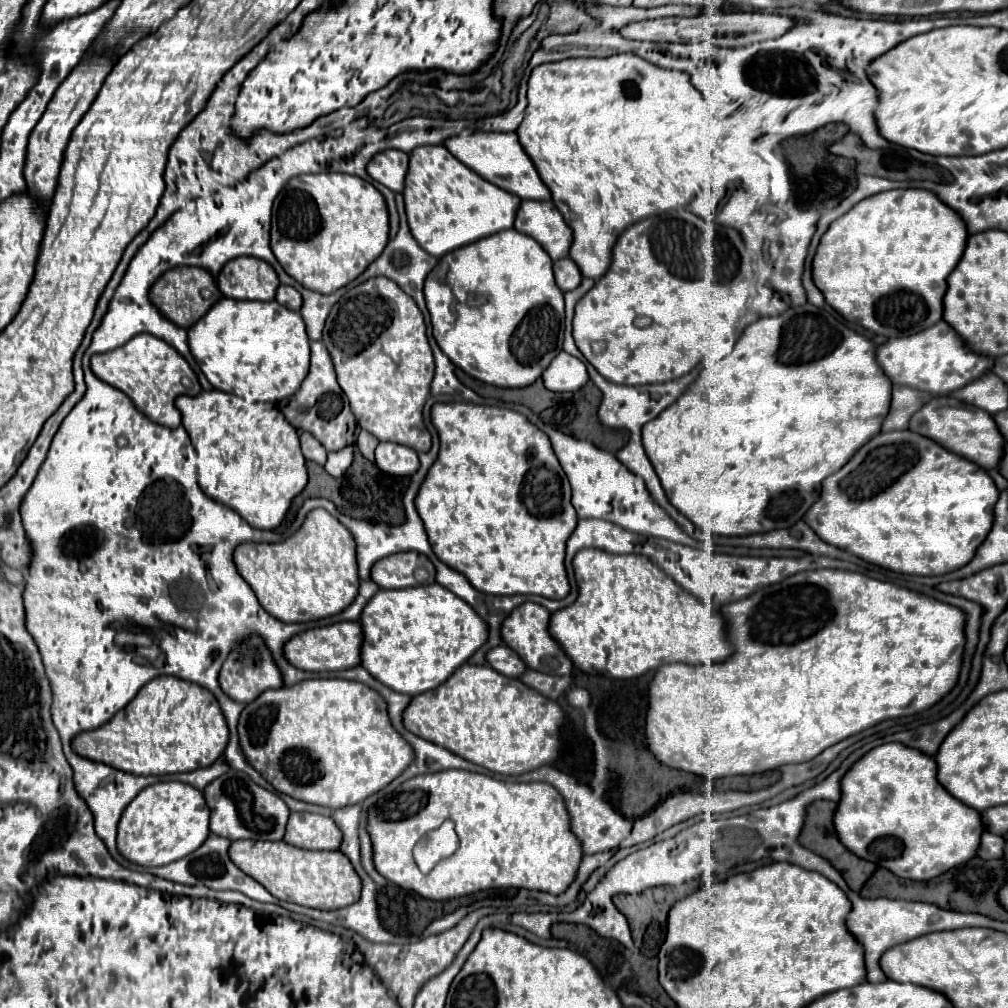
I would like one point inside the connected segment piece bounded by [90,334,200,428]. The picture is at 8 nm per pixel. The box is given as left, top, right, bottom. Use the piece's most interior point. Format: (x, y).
(151, 373)

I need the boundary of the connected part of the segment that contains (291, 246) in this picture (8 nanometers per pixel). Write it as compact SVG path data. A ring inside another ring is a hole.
M324 172L292 178L272 206L270 248L280 266L314 292L332 294L360 276L388 242L384 196L366 180Z

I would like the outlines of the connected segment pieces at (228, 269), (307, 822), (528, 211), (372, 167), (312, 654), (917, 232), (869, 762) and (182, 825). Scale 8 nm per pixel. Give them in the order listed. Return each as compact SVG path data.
M252 256L226 262L216 282L222 294L234 300L274 300L280 284L274 268Z
M292 812L284 842L306 850L338 850L342 834L332 818L310 812Z
M522 200L514 228L532 236L552 260L566 258L572 242L572 230L566 226L554 202Z
M384 150L382 154L376 154L368 164L368 174L392 192L402 192L406 170L408 154L402 150Z
M336 622L322 628L310 628L292 636L284 644L284 656L294 668L308 672L326 672L326 670L346 670L360 664L360 646L362 646L362 628L358 622Z
M890 190L890 192L880 192L878 196L870 196L862 202L858 202L850 212L846 212L844 216L840 216L836 222L832 222L832 226L826 230L826 234L820 238L816 256L812 260L812 278L814 284L818 286L818 290L824 294L826 302L840 314L844 316L848 322L858 324L874 334L886 336L886 338L898 338L898 336L910 336L916 332L922 332L930 326L934 326L936 322L942 320L942 298L946 292L946 278L950 276L950 272L954 270L954 266L958 264L964 246L966 246L966 224L962 222L960 214L950 210L944 202L938 200L938 196L930 194L928 190Z
M882 744L866 752L856 760L840 780L842 798L834 812L834 828L838 826L838 840L858 858L870 860L882 868L888 868L898 878L930 880L950 868L966 864L974 858L980 836L984 832L980 814L950 796L936 780L936 762L932 756L904 744Z
M156 782L126 806L118 824L118 852L140 866L164 866L194 852L210 834L210 810L200 790L182 782Z

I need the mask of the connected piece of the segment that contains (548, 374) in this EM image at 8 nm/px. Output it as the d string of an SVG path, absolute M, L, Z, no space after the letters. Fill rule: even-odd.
M560 352L554 362L542 372L544 386L552 392L576 392L588 382L588 372L582 360Z

